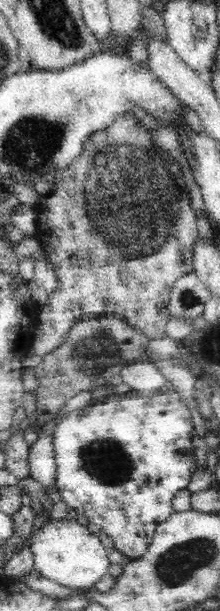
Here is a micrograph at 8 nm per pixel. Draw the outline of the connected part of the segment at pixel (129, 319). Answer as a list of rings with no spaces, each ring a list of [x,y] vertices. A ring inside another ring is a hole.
[[[117,115],[105,129],[95,131],[85,141],[81,154],[65,169],[57,169],[53,173],[54,187],[46,197],[41,197],[38,204],[36,239],[40,241],[47,252],[47,259],[55,270],[58,287],[49,294],[46,304],[39,308],[33,341],[27,355],[23,358],[23,367],[34,368],[42,363],[43,358],[55,351],[56,347],[66,342],[71,328],[83,318],[115,317],[124,319],[129,325],[142,329],[150,339],[165,339],[168,337],[166,323],[170,315],[168,303],[174,283],[182,276],[194,271],[194,245],[199,239],[199,231],[195,215],[189,204],[189,196],[183,183],[183,174],[179,164],[166,152],[161,152],[152,141],[151,134],[143,123],[133,115]]]

